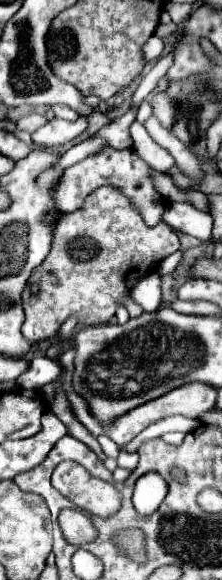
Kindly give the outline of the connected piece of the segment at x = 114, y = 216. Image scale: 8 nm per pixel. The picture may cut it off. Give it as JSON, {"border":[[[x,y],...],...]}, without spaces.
{"border":[[[114,187],[96,189],[86,197],[82,209],[74,213],[64,213],[54,225],[50,253],[46,255],[42,265],[38,265],[32,271],[26,289],[22,291],[22,307],[26,313],[26,321],[22,325],[24,337],[30,343],[54,337],[70,313],[78,315],[80,325],[108,323],[110,317],[116,313],[118,303],[128,309],[130,317],[138,317],[142,309],[130,299],[130,289],[136,285],[140,277],[144,277],[154,267],[154,263],[162,261],[164,257],[178,249],[180,249],[178,233],[170,225],[148,227],[142,221],[140,213],[130,205],[130,201]]]}

